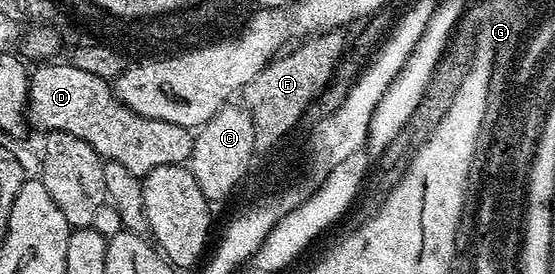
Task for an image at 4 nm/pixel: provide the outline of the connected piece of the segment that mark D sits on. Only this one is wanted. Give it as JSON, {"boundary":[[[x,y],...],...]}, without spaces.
{"boundary":[[[47,61],[30,72],[31,88],[27,94],[27,106],[30,118],[39,127],[44,127],[44,132],[64,131],[73,133],[73,137],[81,137],[81,141],[89,141],[93,149],[104,161],[114,161],[125,165],[134,175],[145,177],[153,169],[161,165],[173,165],[174,163],[186,164],[191,157],[193,149],[193,135],[188,128],[181,125],[173,125],[169,121],[150,119],[144,115],[138,115],[128,109],[120,99],[115,96],[112,84],[106,79],[97,77],[93,73],[85,73],[85,69],[77,69],[70,62],[53,63]]]}

